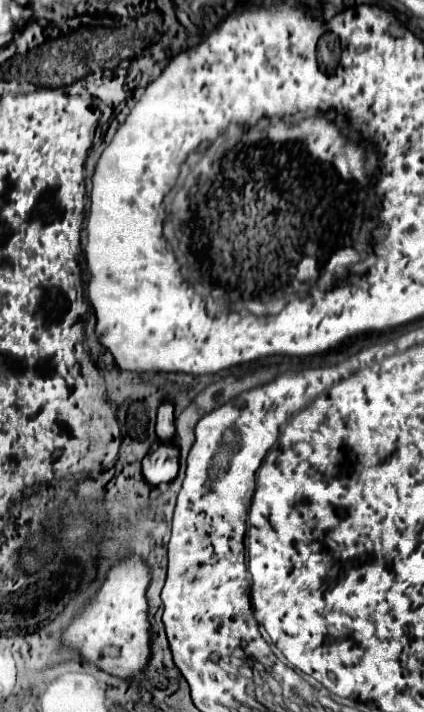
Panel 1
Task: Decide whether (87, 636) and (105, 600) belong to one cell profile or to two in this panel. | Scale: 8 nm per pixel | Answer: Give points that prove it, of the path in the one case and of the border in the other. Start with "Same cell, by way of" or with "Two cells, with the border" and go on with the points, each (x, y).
Same cell, by way of (95, 637)

